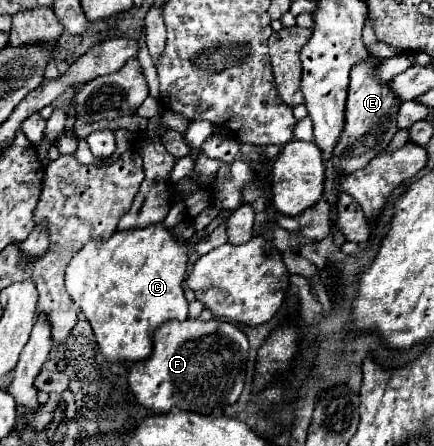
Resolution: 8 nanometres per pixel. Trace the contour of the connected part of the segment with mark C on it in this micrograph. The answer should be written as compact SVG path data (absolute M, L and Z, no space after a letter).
M163 222L147 228L117 230L109 238L89 240L69 262L65 284L79 310L93 326L99 350L109 362L139 362L149 358L153 350L153 332L167 320L187 318L187 300L183 296L183 280L187 270L187 242L177 238Z

